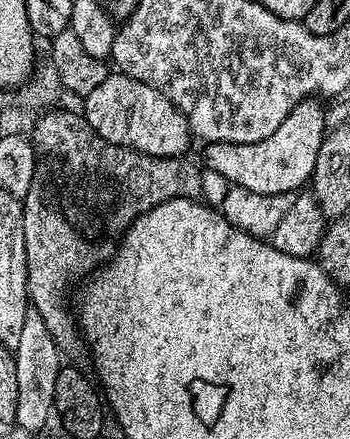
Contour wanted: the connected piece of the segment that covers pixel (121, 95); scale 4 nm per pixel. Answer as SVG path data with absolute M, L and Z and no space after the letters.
M112 72L106 80L102 80L102 84L98 84L98 88L94 88L94 92L83 95L82 102L84 102L82 107L84 118L94 132L110 144L124 145L126 148L136 149L140 153L154 157L179 158L189 153L187 150L188 142L190 143L190 131L186 116L151 82L139 82L125 74Z

